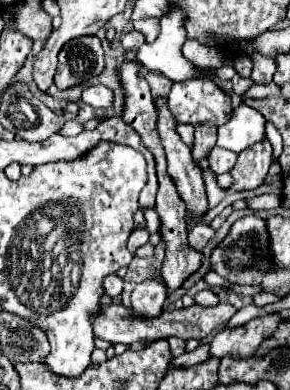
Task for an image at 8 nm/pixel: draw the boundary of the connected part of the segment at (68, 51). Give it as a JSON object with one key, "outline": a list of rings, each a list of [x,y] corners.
{"outline":[[[95,35],[79,37],[79,39],[69,41],[59,53],[59,67],[55,73],[55,85],[57,85],[57,89],[69,89],[69,87],[85,83],[89,77],[97,77],[103,69],[105,69],[105,59],[103,59],[101,41]]]}

